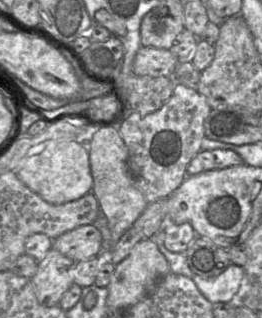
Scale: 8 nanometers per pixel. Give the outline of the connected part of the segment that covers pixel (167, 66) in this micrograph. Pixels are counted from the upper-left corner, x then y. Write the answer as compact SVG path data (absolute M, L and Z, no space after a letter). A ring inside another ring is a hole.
M141 46L134 62L133 72L137 76L172 77L178 58L170 49Z

